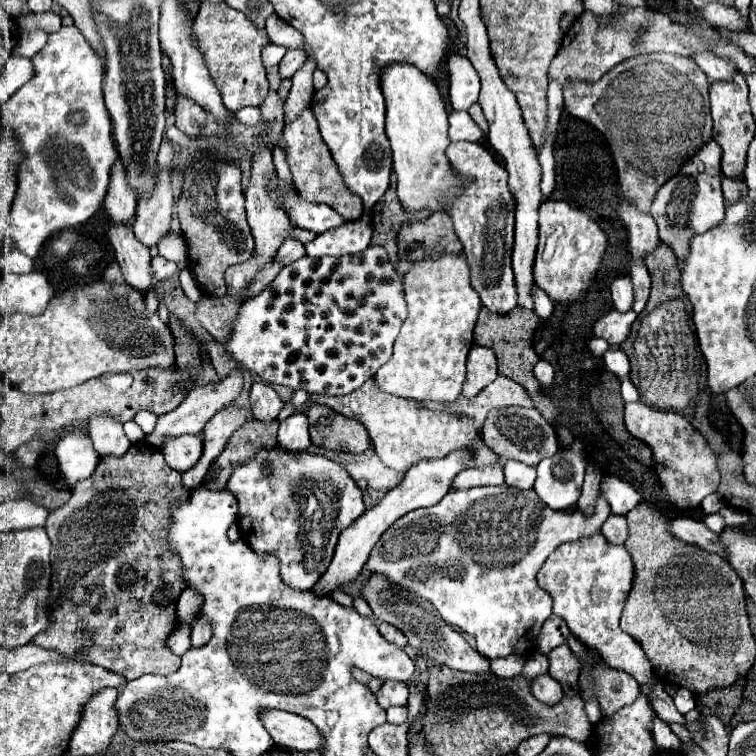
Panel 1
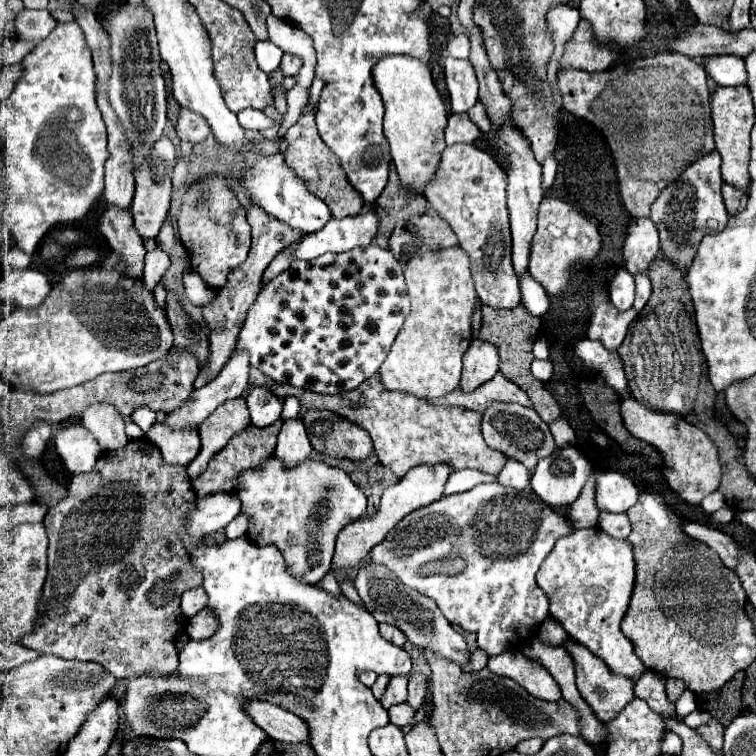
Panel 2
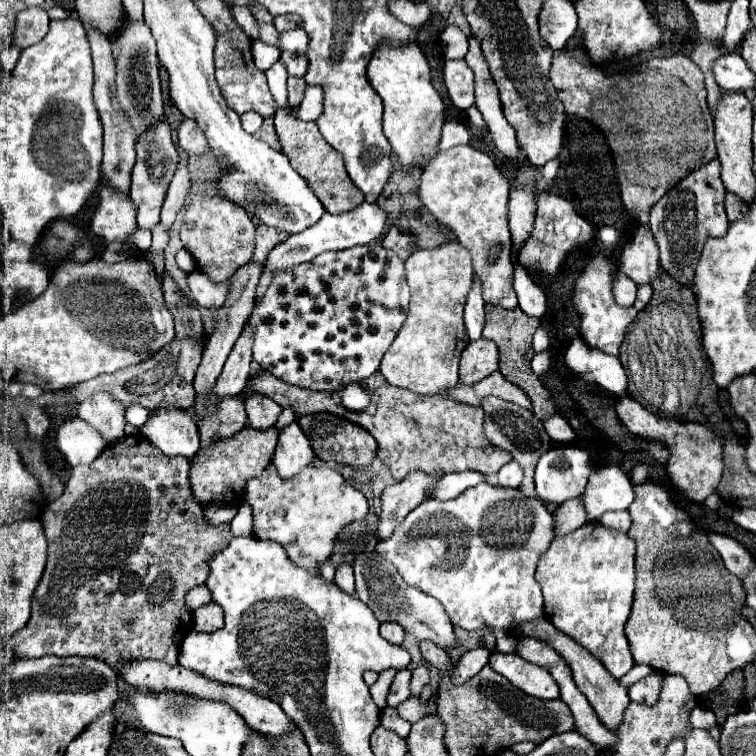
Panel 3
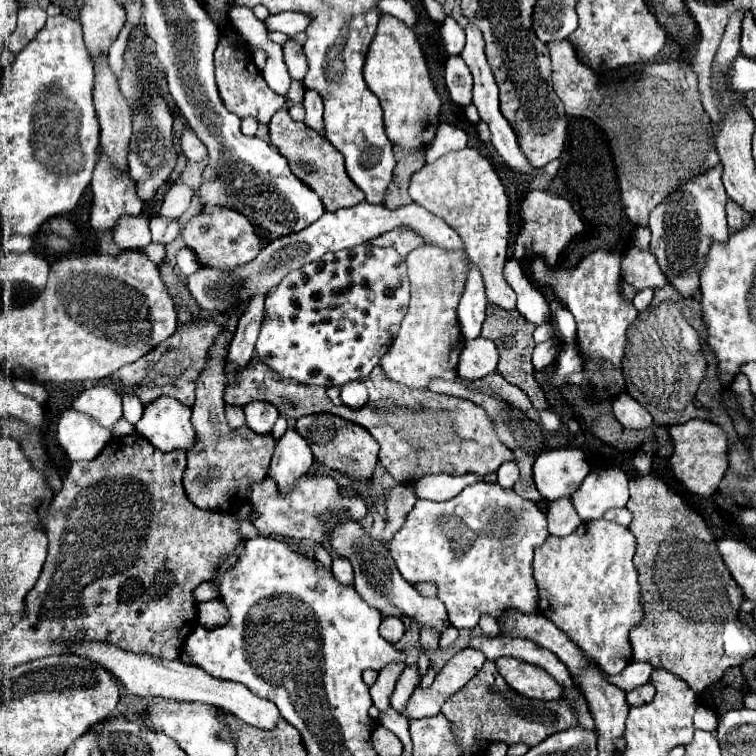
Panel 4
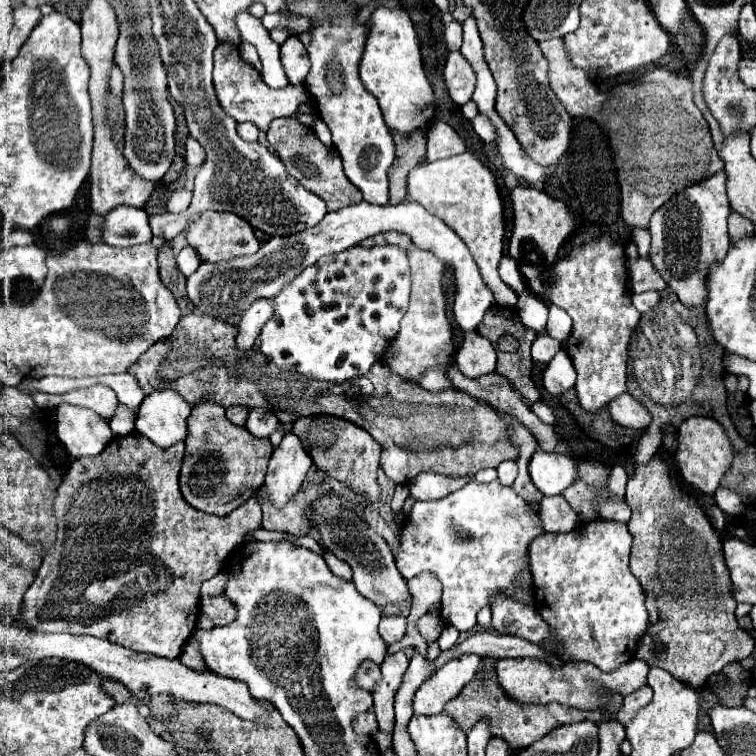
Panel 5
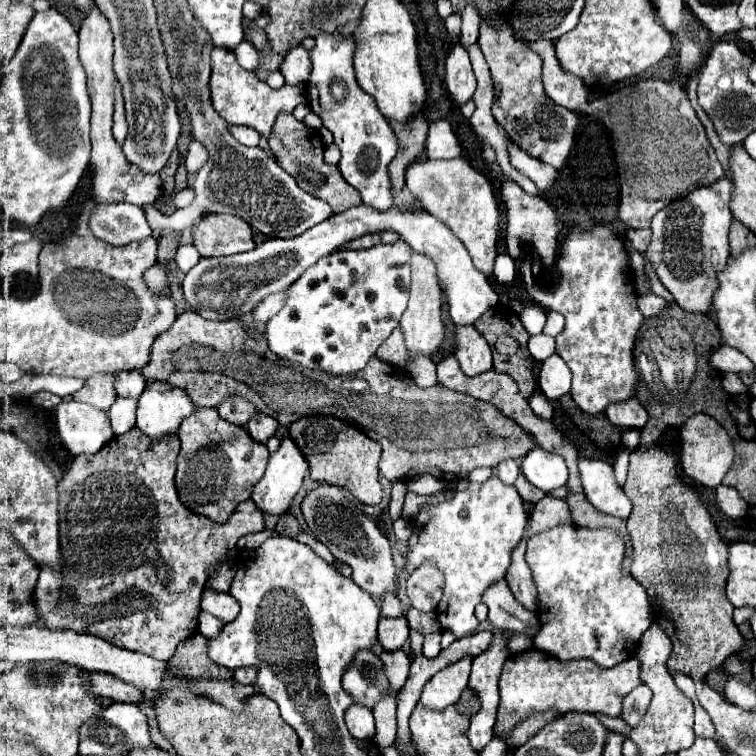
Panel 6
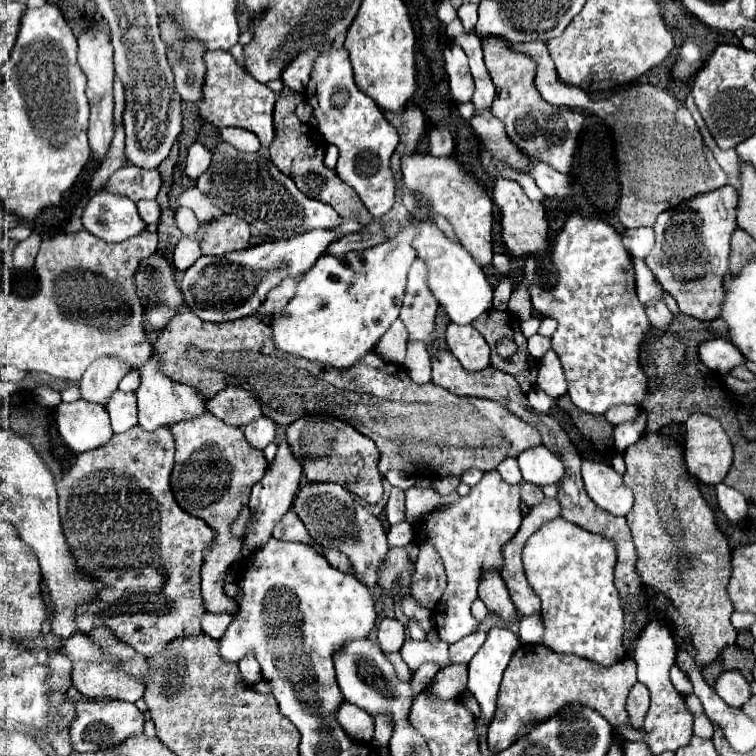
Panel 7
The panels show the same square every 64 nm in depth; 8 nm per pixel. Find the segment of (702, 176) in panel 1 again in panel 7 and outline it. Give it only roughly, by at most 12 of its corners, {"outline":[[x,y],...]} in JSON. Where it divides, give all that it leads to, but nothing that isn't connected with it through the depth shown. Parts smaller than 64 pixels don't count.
{"outline":[[738,192],[662,212],[646,256],[680,312],[716,320]]}

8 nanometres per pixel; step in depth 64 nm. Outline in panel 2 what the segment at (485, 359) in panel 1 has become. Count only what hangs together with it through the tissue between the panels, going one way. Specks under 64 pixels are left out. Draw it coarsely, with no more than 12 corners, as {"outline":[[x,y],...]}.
{"outline":[[472,340],[460,388],[474,392],[498,372],[496,346]]}

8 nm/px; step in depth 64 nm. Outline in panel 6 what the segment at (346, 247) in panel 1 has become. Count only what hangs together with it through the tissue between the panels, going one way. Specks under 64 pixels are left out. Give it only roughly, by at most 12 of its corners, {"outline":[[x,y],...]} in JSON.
{"outline":[[360,204],[294,238],[202,258],[184,296],[240,318],[322,256],[394,230],[436,262],[454,324],[498,304],[464,244],[424,210]]}

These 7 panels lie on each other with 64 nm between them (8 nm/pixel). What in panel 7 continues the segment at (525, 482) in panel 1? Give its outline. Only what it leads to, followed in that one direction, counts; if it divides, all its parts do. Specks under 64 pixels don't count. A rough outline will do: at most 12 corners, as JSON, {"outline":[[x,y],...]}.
{"outline":[[516,458],[504,460],[496,470],[508,484],[522,480]]}

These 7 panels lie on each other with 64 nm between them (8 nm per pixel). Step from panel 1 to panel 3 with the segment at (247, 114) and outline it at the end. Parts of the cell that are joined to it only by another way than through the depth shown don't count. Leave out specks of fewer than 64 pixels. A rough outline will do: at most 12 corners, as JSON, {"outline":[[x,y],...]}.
{"outline":[[256,112],[242,114],[242,128],[248,134],[262,126],[264,118]]}

